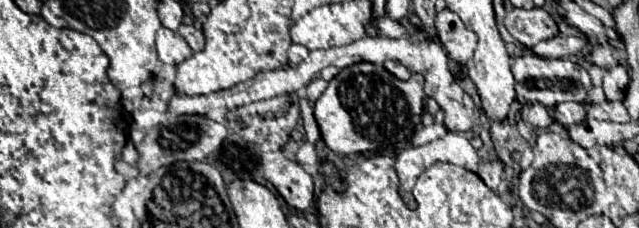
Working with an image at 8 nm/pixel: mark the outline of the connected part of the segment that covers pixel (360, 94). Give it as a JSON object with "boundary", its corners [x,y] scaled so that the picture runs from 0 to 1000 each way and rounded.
{"boundary":[[[559,276],[534,311],[521,355],[515,355],[515,382],[490,461],[502,610],[527,680],[587,654],[612,654],[618,671],[631,662],[643,636],[643,592],[659,531],[662,355],[665,338],[659,320],[643,320],[640,355],[628,355],[603,294],[581,276]]]}

